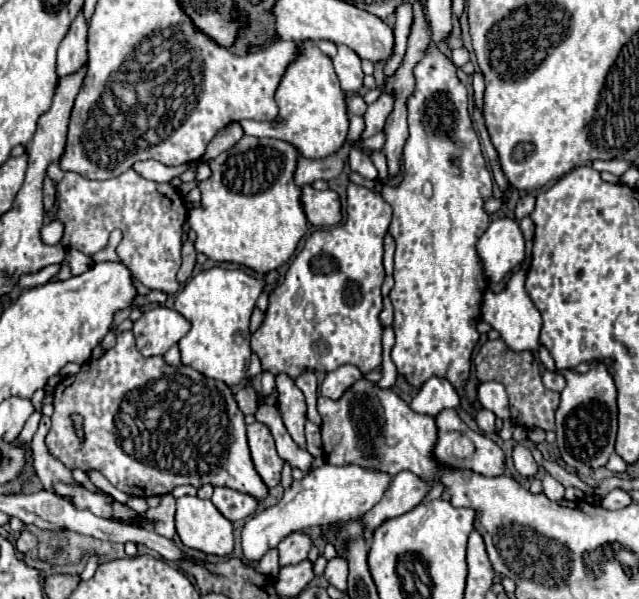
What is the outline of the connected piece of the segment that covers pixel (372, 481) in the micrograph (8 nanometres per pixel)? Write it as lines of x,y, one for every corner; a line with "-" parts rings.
323,464
319,468
313,468
301,480
295,480
293,486
289,490
285,490
283,498
275,506
267,508
267,510
263,510
263,512
259,512
255,516
251,516
245,522
243,532
241,532
243,534
243,538
241,538
243,560
249,562
249,564
253,564
253,562
257,564
271,548
277,548
277,544
281,540
285,540
293,532
303,532
305,528
311,528
311,526
327,526
331,522
341,522
343,524
347,520
355,520
355,518
363,516
365,512
369,512
383,498
383,494
387,492
391,480
393,480
393,476
389,472
379,472
379,470
357,466
357,464
345,464
345,466

